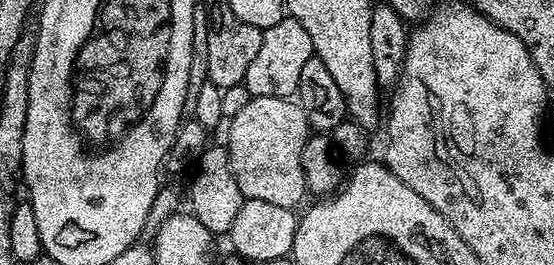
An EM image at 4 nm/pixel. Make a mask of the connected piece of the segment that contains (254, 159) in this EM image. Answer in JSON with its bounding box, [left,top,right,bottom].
[228,97,310,210]

